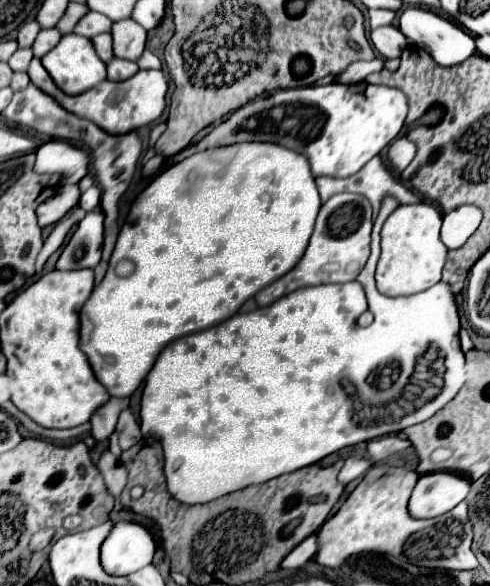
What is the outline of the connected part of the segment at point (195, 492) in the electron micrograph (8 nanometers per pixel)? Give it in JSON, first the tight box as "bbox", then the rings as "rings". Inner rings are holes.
{"bbox":[141,197,467,505],"rings":[[[383,197],[381,211],[373,223],[371,257],[365,269],[359,273],[357,281],[295,289],[293,293],[277,299],[269,307],[261,307],[251,313],[237,313],[229,317],[229,321],[223,321],[213,329],[185,335],[165,345],[145,379],[141,395],[141,433],[143,437],[155,437],[163,445],[163,473],[167,479],[167,491],[173,499],[185,505],[209,503],[217,497],[229,495],[249,485],[265,483],[279,475],[311,465],[343,447],[383,437],[389,433],[399,433],[405,427],[423,423],[429,417],[433,417],[439,409],[443,409],[459,393],[459,389],[465,383],[467,371],[465,355],[459,345],[459,315],[449,285],[441,281],[417,295],[393,299],[381,295],[375,287],[373,265],[377,265],[381,253],[379,233],[385,219],[397,207],[399,201],[395,197]],[[367,301],[369,311],[375,319],[373,325],[359,327],[357,317],[367,309]],[[453,339],[455,359],[451,365]],[[347,379],[357,381],[357,393],[353,383],[349,383]],[[353,419],[369,429],[359,429],[357,425],[353,425]]]}

